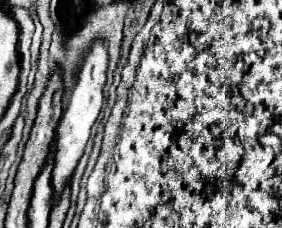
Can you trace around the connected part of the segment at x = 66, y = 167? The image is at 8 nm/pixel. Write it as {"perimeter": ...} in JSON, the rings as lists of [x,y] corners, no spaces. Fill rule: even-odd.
{"perimeter":[[[100,38],[80,74],[78,74],[78,84],[76,88],[72,90],[70,98],[68,98],[68,104],[66,104],[66,110],[64,110],[64,116],[62,116],[62,122],[58,124],[58,132],[56,132],[56,164],[54,164],[54,170],[52,170],[52,186],[54,186],[54,198],[60,196],[64,184],[70,180],[82,152],[84,152],[84,146],[86,146],[86,140],[90,136],[90,128],[92,124],[96,122],[98,114],[100,114],[100,108],[102,108],[102,102],[104,102],[104,84],[106,84],[106,72],[108,72],[108,42],[106,38]]]}

